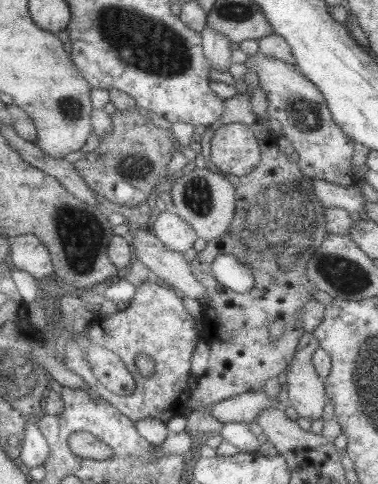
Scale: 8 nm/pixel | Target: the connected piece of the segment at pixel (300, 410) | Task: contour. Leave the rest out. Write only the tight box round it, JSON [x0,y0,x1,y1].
[285,332,327,426]

